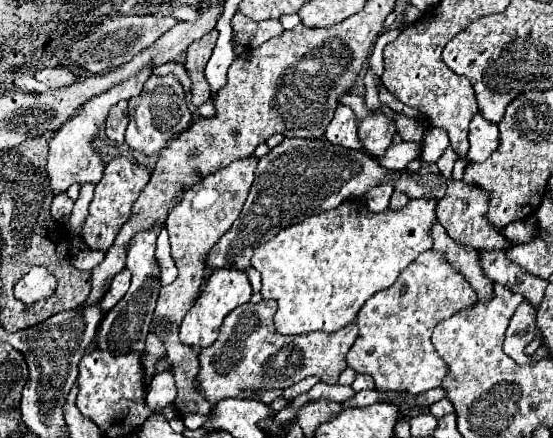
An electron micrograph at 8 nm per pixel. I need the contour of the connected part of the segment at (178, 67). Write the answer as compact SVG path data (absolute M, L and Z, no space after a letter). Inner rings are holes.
M170 61L170 63L162 65L162 67L156 67L152 73L154 73L154 75L168 75L168 73L174 73L174 75L178 77L178 81L182 83L182 87L184 87L186 91L190 91L190 79L188 79L188 75L186 75L186 71L184 71L184 65L182 65L182 63Z

